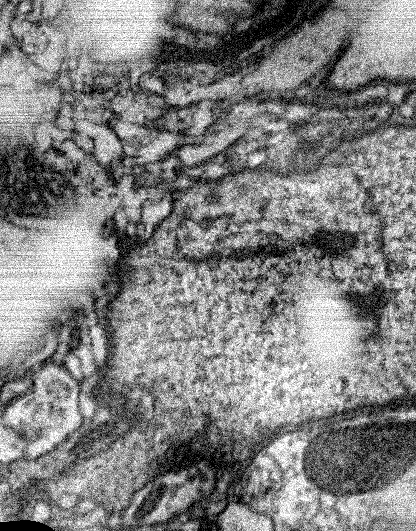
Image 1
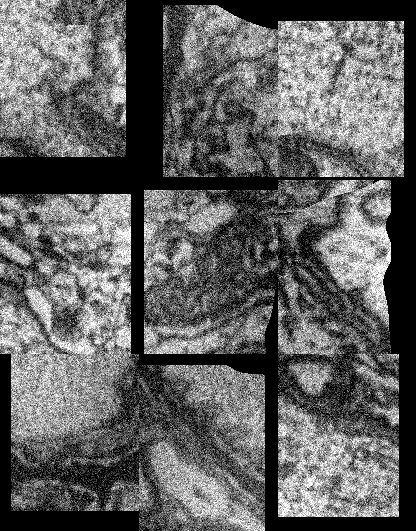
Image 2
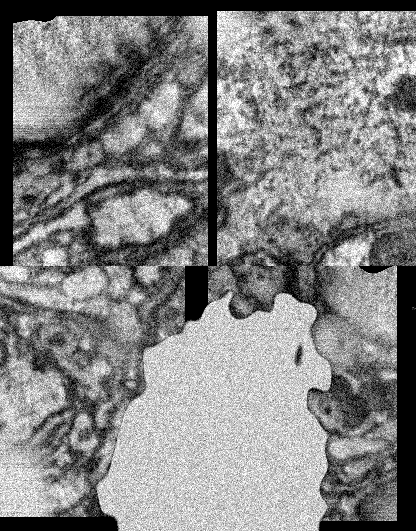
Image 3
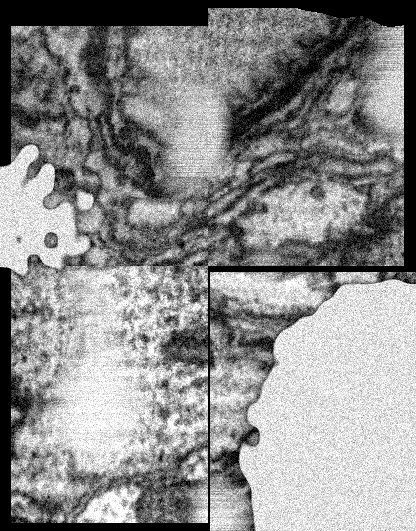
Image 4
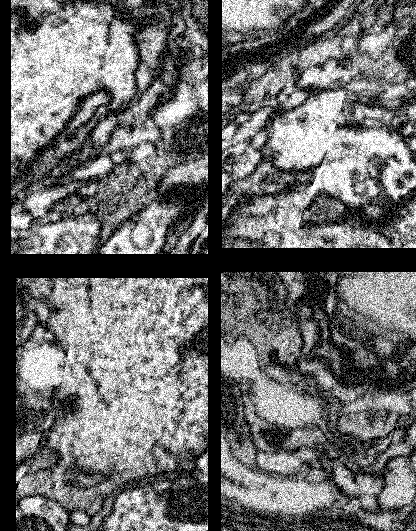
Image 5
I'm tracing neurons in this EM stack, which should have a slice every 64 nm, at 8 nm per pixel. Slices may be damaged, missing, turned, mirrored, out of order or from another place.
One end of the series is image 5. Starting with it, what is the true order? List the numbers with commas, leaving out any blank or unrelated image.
5, 4, 3, 2, 1

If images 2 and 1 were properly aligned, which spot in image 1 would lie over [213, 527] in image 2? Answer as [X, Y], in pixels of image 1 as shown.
[277, 93]

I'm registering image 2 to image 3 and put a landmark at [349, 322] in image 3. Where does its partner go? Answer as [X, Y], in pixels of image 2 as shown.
[107, 420]

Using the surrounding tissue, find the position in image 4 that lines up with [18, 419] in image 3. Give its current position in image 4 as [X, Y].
[222, 426]

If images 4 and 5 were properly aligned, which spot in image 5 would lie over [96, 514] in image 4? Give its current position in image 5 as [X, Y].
[115, 512]

